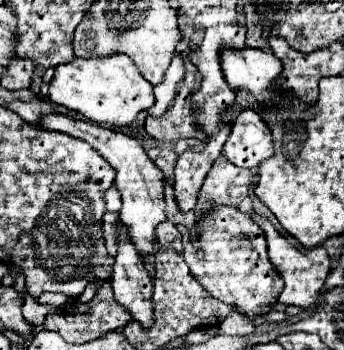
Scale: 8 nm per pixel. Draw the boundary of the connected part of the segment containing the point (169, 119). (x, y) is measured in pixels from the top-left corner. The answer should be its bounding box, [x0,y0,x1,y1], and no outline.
[145,60,203,142]

